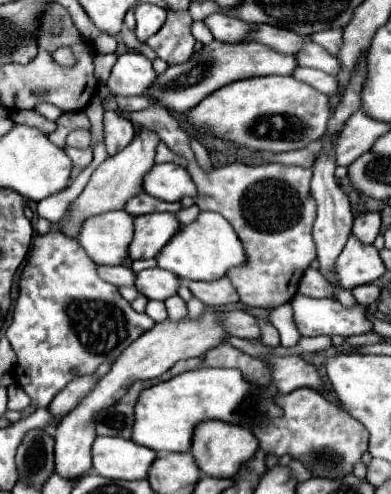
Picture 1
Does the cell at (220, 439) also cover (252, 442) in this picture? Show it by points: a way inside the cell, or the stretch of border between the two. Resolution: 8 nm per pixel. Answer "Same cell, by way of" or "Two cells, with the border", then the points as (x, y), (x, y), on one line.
Same cell, by way of (237, 445)

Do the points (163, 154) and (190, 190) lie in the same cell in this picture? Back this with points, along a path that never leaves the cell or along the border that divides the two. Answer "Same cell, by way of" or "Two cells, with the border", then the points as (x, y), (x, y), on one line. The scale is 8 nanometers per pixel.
Two cells, with the border (154, 165), (162, 163), (173, 163), (178, 164), (179, 166), (187, 167)

